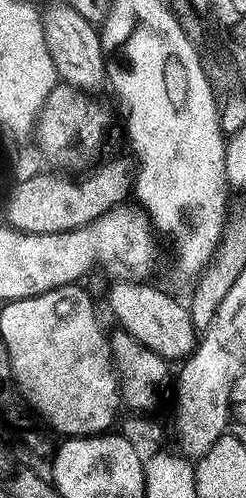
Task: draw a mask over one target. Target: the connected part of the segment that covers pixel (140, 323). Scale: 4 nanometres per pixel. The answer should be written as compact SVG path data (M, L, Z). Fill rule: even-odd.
M116 279L108 289L106 305L112 309L115 324L124 329L140 344L156 352L169 363L183 362L186 353L180 348L184 344L195 346L198 341L198 330L192 322L192 315L187 304L179 305L174 298L154 286L152 283L139 283L134 279Z

